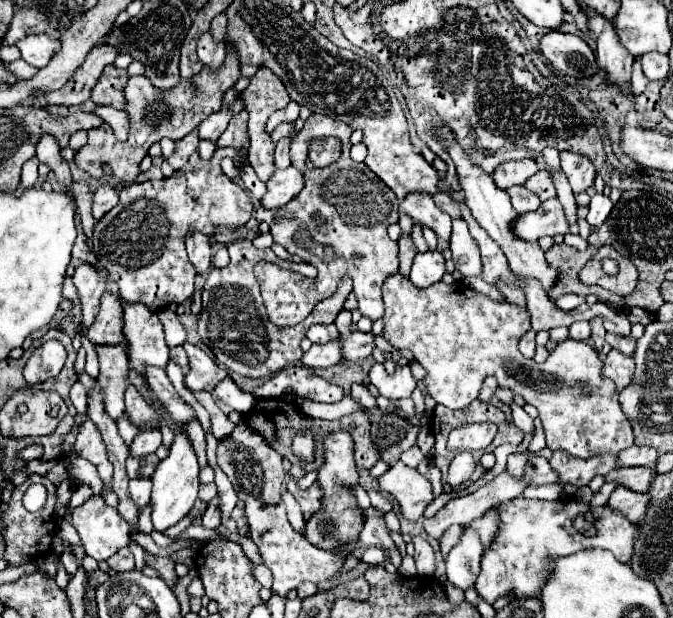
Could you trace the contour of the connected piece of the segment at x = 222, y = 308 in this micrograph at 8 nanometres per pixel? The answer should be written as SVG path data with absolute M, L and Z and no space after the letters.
M234 241L228 245L228 251L230 251L230 265L224 269L212 269L206 279L206 285L202 291L202 313L198 321L198 333L202 341L212 349L214 357L226 369L240 373L244 377L264 379L300 361L300 341L304 339L310 325L334 323L348 293L352 291L352 279L346 275L342 279L342 285L338 285L334 299L326 299L314 307L314 311L306 317L306 329L304 329L304 323L298 323L294 327L276 327L274 323L268 321L264 305L260 301L260 291L258 291L260 285L254 277L254 265L258 261L270 261L278 267L284 267L302 275L314 275L312 265L282 261L274 255L272 249L264 249L264 251L256 249L250 241Z

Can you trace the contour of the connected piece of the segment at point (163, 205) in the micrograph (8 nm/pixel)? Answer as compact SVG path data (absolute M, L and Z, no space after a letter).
M218 147L210 161L202 161L198 153L192 153L188 163L174 171L166 179L152 179L146 183L130 183L120 191L120 203L108 211L94 227L92 251L98 257L98 263L108 269L110 279L116 281L120 297L126 303L144 303L150 311L160 311L172 303L180 305L194 293L194 277L196 269L190 263L184 247L184 237L188 229L198 229L204 235L214 235L218 227L242 227L248 223L252 215L252 201L248 193L228 179L220 167L222 157L226 157L226 149Z

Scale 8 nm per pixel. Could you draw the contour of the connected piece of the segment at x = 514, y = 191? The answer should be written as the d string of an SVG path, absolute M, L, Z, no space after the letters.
M514 185L508 189L508 195L512 197L512 205L518 213L530 213L540 207L540 199L532 191L528 191L526 187Z

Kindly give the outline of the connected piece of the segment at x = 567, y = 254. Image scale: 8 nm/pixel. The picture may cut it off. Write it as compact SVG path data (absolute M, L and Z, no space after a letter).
M566 243L552 245L546 251L546 261L560 271L560 281L552 291L548 291L548 297L558 299L566 293L578 293L578 271L582 269L582 263L586 263L588 259L592 259L592 247L588 247L586 251L576 251Z

